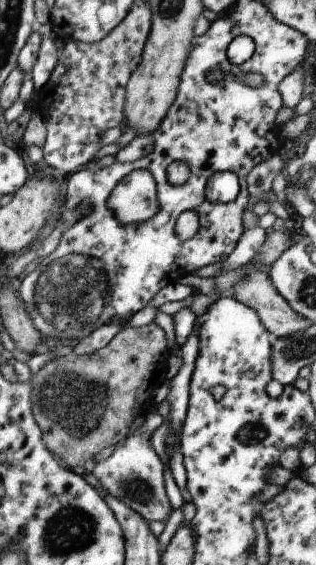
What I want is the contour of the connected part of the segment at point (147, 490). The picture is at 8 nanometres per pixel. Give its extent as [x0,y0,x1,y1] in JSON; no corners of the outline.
[91,410,172,523]

